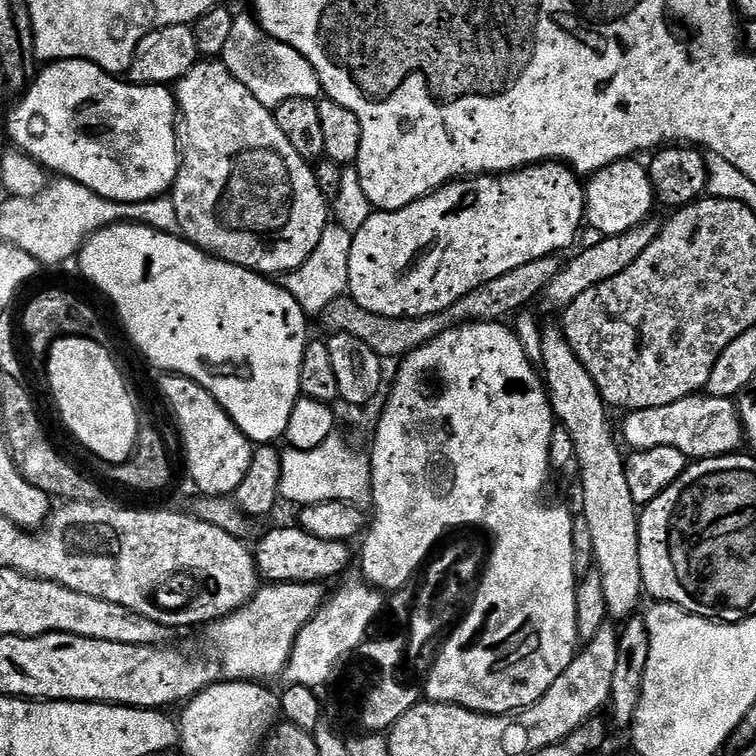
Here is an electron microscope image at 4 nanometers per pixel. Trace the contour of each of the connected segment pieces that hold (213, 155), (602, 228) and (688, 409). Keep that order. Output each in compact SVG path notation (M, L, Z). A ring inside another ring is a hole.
M208 58L195 64L175 85L174 95L179 115L182 117L182 159L176 182L170 189L170 197L176 207L183 239L209 254L215 254L221 260L248 268L251 272L259 272L261 276L269 278L293 272L298 266L302 266L302 262L306 262L306 258L310 258L310 254L318 246L325 228L330 223L330 204L319 189L313 165L304 160L300 151L290 142L290 138L282 134L273 109L258 102L258 98L254 98L254 94L250 94L250 90L246 90L246 86L242 86L242 82L232 76L231 70L216 58Z
M629 158L627 160L619 160L591 173L589 182L586 184L586 220L590 225L600 231L601 237L605 236L617 236L618 234L625 232L626 230L633 228L638 224L643 224L645 220L649 219L653 215L652 204L657 203L656 193L652 190L652 180L648 177L648 169L642 163L639 164L639 159Z
M693 394L666 406L638 408L629 411L623 426L624 438L631 449L640 451L660 446L674 446L693 461L711 456L726 456L746 440L744 425L740 422L737 405L726 396Z

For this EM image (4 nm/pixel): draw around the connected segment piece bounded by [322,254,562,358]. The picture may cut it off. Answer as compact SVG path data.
M559 255L543 256L534 262L526 262L526 266L518 266L518 270L510 270L510 274L502 274L502 278L494 278L494 282L486 282L478 286L478 290L470 290L454 306L450 306L445 312L439 312L433 316L422 318L386 318L382 314L374 314L370 310L364 310L350 298L335 300L322 314L322 321L329 329L329 333L348 332L357 336L374 354L381 358L396 356L402 358L415 348L420 348L426 342L430 342L438 334L453 327L457 322L500 322L511 317L525 306L531 305L531 300L536 295L547 289L549 282L560 272L562 260Z

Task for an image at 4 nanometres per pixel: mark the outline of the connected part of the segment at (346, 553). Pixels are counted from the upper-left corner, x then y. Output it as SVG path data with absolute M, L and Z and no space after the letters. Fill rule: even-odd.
M293 526L293 528L276 528L268 532L260 540L260 545L254 548L256 570L265 581L273 584L307 584L309 582L326 582L330 576L336 576L348 568L348 563L353 563L354 552L349 545L342 540L327 540L326 538L314 538L305 528Z

